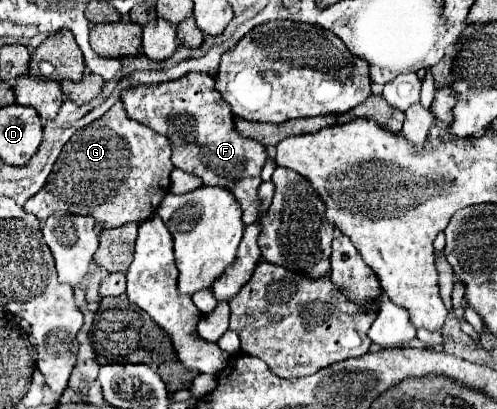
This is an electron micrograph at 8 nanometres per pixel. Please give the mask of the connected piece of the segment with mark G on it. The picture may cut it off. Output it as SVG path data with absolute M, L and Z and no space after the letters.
M116 102L102 118L78 130L68 140L46 186L24 204L24 210L40 222L54 212L92 216L96 220L96 232L130 222L142 224L156 214L168 194L172 170L168 138L130 120L122 102Z

